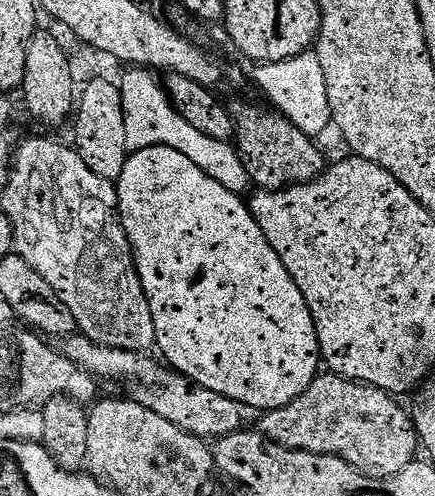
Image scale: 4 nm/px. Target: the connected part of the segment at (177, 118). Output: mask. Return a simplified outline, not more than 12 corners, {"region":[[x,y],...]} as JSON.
{"region":[[146,70],[120,87],[126,146],[188,154],[224,190],[251,191],[233,143],[216,142],[171,105]]}

